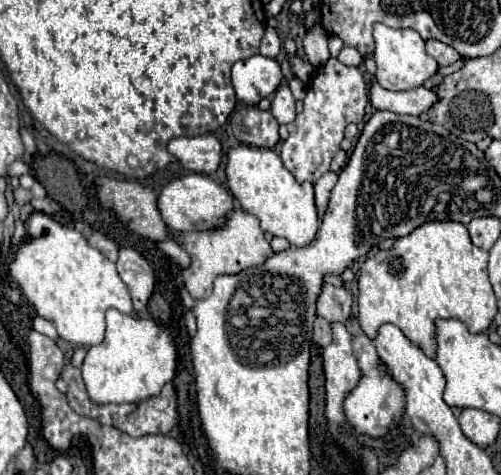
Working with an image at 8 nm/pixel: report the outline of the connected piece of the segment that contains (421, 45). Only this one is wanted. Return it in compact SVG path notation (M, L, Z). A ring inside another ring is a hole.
M377 22L373 26L373 38L375 38L373 58L375 58L375 64L377 64L375 78L387 90L411 90L411 88L417 88L427 78L435 76L435 72L439 70L435 58L431 58L425 52L425 40L419 36L419 32L415 32L411 28L399 30L399 28L389 28L389 26Z

